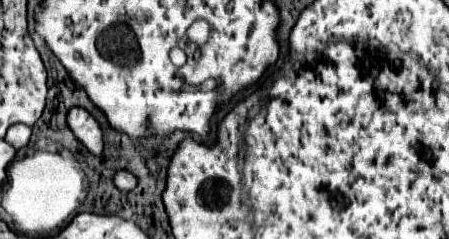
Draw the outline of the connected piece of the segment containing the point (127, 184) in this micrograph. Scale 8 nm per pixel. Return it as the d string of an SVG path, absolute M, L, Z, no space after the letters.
M117 171L115 177L113 177L113 183L115 183L115 187L119 191L131 191L135 187L135 181L137 179L131 173L127 173L127 171Z

